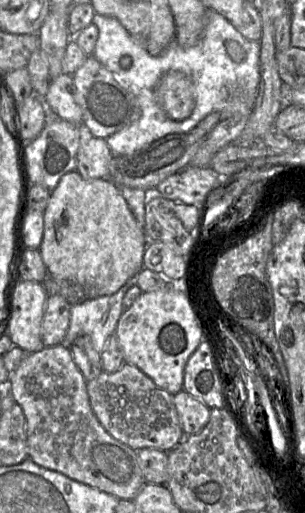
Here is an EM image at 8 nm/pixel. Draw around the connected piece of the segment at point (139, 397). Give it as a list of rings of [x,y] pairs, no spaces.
[[[124,363],[114,373],[102,371],[96,379],[86,382],[86,388],[91,408],[101,425],[130,448],[170,451],[184,439],[173,395],[158,387],[136,366]]]

